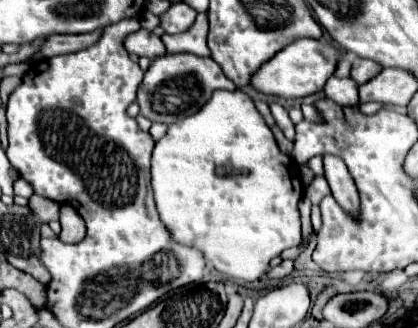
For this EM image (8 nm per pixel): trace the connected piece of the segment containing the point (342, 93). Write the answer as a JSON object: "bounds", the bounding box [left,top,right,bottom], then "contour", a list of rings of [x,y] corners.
{"bounds":[324,77,358,105],"contour":[[[330,77],[326,87],[324,87],[324,93],[328,99],[336,101],[338,105],[358,105],[358,87],[356,81],[352,81],[350,77],[348,79],[340,79],[340,77]]]}

